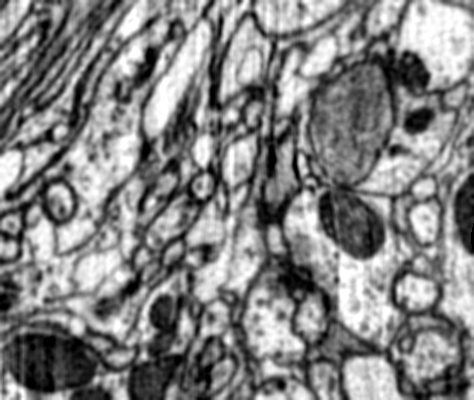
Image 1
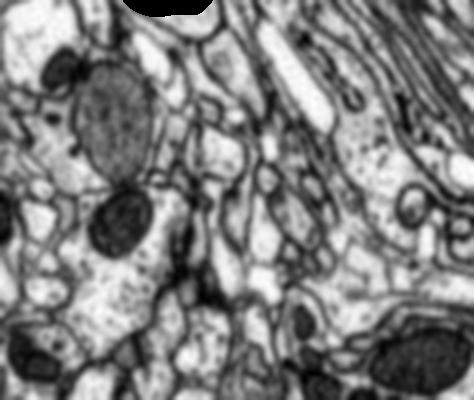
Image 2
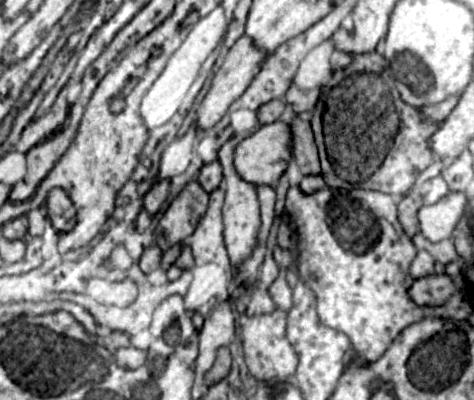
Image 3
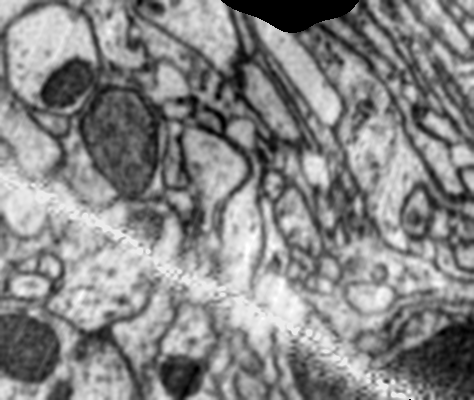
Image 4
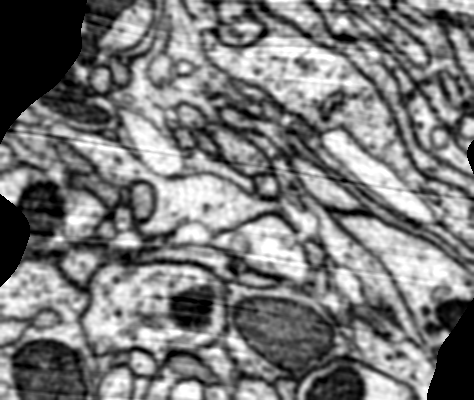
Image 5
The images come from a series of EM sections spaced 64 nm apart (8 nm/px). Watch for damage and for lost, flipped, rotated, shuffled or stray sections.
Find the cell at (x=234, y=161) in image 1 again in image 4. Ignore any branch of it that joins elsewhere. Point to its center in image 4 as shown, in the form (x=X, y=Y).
(x=211, y=164)

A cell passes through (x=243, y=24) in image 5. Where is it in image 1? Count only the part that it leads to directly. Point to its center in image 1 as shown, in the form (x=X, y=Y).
(x=60, y=200)

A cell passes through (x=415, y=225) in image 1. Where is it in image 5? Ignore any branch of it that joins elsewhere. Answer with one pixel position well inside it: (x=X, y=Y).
(x=186, y=399)

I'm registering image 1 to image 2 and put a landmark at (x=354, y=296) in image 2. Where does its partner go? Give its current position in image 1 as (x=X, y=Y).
(x=113, y=296)

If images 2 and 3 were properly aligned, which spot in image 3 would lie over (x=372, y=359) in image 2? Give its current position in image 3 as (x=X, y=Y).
(x=101, y=359)

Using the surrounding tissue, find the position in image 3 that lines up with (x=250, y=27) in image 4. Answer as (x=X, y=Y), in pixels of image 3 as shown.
(x=230, y=24)

